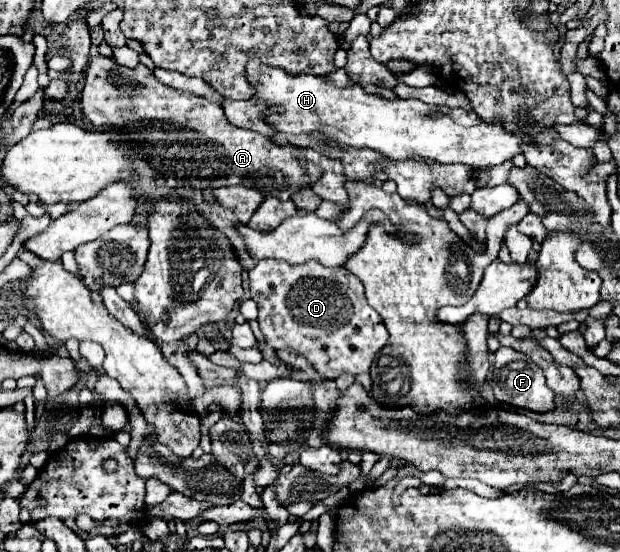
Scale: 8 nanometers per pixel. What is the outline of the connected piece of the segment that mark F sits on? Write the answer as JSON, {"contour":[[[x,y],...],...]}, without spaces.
{"contour":[[[499,347],[499,351],[495,353],[495,371],[493,371],[491,385],[499,401],[513,403],[515,407],[529,409],[535,413],[547,413],[555,409],[555,395],[547,387],[541,367],[537,367],[525,353],[515,351],[511,347]]]}

